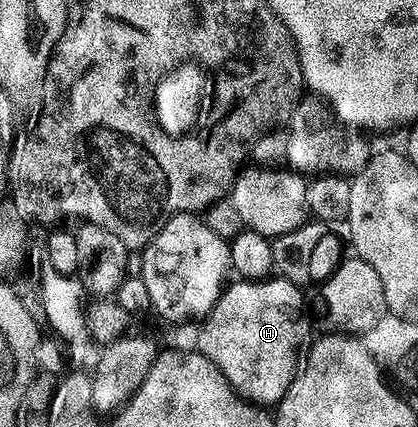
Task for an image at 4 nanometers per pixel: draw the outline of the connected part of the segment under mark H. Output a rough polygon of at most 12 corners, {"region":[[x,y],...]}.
{"region":[[227,284],[198,333],[239,397],[274,407],[307,344],[303,290]]}

